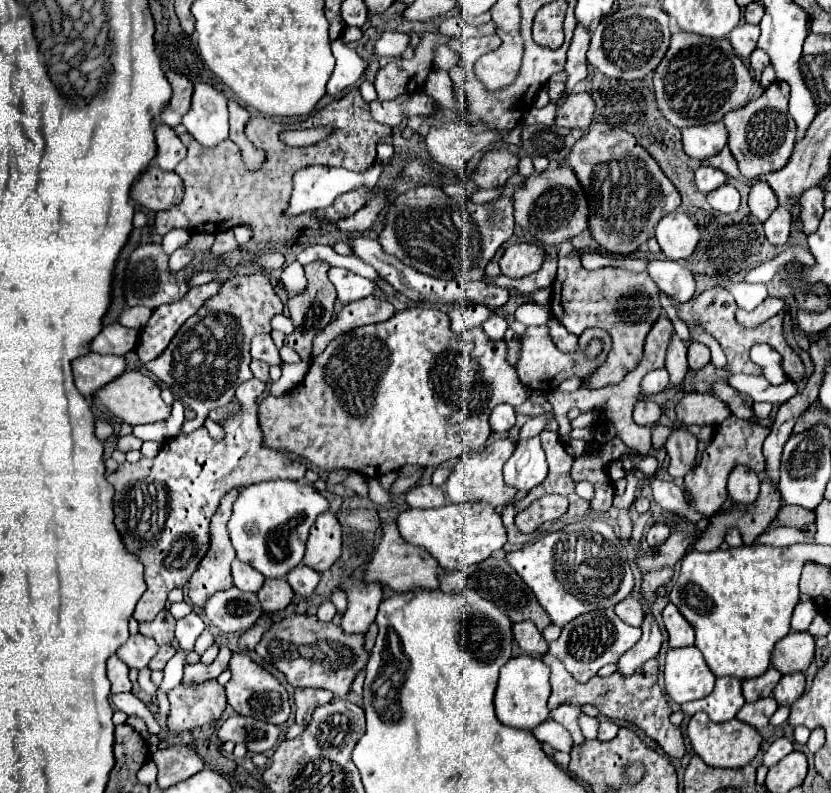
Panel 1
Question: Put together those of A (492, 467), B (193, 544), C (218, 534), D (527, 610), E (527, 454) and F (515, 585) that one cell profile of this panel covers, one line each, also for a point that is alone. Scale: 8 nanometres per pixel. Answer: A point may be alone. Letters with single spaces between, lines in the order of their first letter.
A
B
C
D F
E

